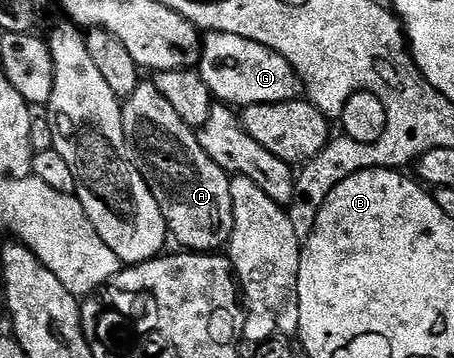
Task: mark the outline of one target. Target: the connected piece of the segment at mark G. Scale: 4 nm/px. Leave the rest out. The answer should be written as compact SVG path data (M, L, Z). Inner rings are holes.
M224 33L210 34L211 42L204 44L197 66L197 72L201 80L209 87L212 98L216 102L228 107L246 107L260 105L261 103L281 103L293 101L300 96L301 82L299 74L294 67L284 59L277 51L266 49L261 43L243 39L241 35L225 35Z

